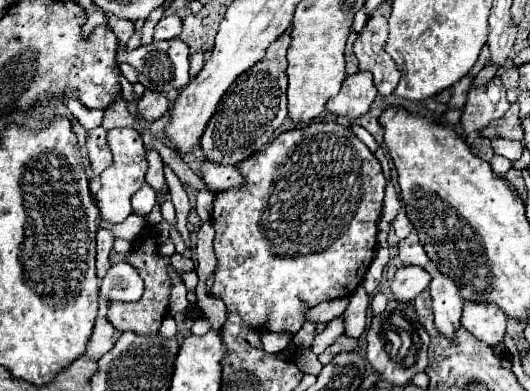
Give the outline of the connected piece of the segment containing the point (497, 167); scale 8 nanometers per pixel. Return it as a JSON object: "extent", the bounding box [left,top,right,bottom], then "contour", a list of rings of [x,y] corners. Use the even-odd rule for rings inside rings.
{"extent":[490,154,512,176],"contour":[[[494,154],[494,158],[490,160],[490,164],[492,164],[492,170],[494,170],[498,176],[504,176],[504,174],[512,168],[512,162],[510,162],[510,160],[506,160],[506,158],[502,158],[502,156],[496,156],[496,154]]]}

